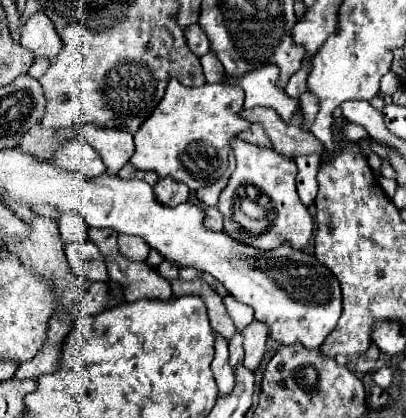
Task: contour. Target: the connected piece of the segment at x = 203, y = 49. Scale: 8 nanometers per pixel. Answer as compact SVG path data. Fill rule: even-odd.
M199 23L187 27L185 41L187 41L187 47L189 47L197 57L203 57L203 55L209 51L209 39L207 39L207 35L203 33L203 29L199 27Z

